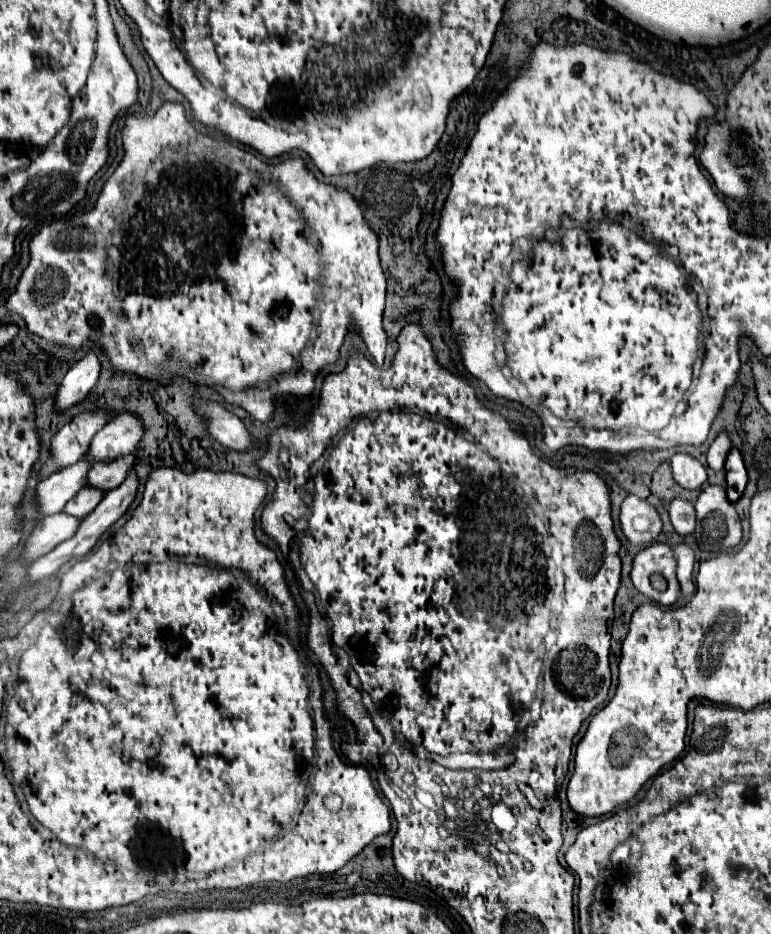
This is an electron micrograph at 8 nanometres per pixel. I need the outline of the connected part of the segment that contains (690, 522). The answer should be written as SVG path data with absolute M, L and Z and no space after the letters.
M675 498L675 500L669 504L669 516L671 516L671 524L675 526L675 530L677 530L681 536L687 536L687 534L695 532L697 514L695 514L695 502L693 502L693 500Z

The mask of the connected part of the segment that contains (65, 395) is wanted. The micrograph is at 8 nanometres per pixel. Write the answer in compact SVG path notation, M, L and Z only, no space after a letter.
M89 350L87 356L79 360L75 366L71 366L71 370L65 374L55 400L57 408L65 410L81 402L87 396L87 392L97 384L99 376L101 376L101 362L97 354Z

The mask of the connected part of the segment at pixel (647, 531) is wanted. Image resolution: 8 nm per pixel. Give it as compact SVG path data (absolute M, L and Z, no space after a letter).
M627 496L623 500L619 522L629 542L639 546L655 542L663 528L661 516L655 506L651 506L647 500L641 500L639 496Z

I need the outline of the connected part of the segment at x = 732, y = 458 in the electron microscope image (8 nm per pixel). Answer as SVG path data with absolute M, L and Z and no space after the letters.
M731 448L727 462L725 462L725 470L727 470L727 498L731 502L737 502L745 490L745 484L747 484L745 462L737 448Z

